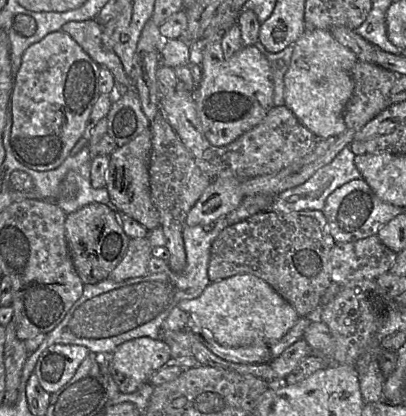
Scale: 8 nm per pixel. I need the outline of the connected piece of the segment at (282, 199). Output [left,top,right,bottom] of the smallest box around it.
[268,146,361,211]

